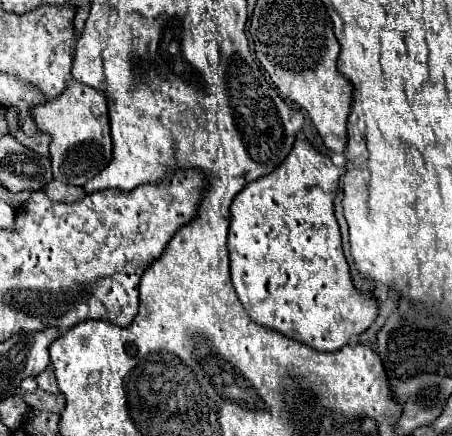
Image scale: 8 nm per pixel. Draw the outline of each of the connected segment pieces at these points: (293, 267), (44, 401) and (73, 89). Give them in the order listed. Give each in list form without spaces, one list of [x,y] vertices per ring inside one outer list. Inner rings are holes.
[[[296,141],[294,143],[294,149],[290,151],[290,155],[284,159],[284,163],[280,167],[276,167],[270,175],[264,175],[256,181],[252,181],[248,187],[244,187],[234,203],[232,203],[232,225],[230,225],[230,269],[232,269],[232,283],[234,283],[234,289],[236,289],[236,295],[238,299],[242,301],[246,313],[250,315],[250,319],[262,327],[268,327],[272,331],[278,331],[286,337],[292,337],[312,349],[318,349],[318,351],[338,351],[342,349],[344,345],[352,343],[358,335],[362,335],[368,325],[374,323],[376,319],[376,301],[374,299],[368,299],[364,295],[360,295],[354,285],[352,285],[352,279],[350,279],[350,271],[348,271],[348,263],[342,255],[342,243],[340,243],[340,229],[338,229],[338,223],[336,223],[336,217],[334,217],[334,197],[336,197],[336,189],[338,189],[338,179],[342,175],[342,169],[338,169],[330,157],[326,155],[320,155],[308,141]]]
[[[18,389],[18,395],[22,395],[24,397],[24,401],[28,403],[28,405],[36,405],[36,407],[40,407],[40,409],[46,409],[46,411],[54,411],[54,413],[60,413],[62,409],[64,409],[64,397],[58,393],[58,395],[48,395],[46,391],[34,391],[34,393],[22,393],[20,389]]]
[[[68,81],[60,97],[36,105],[32,117],[38,129],[50,137],[50,161],[52,175],[68,185],[82,187],[88,179],[96,177],[112,159],[112,137],[106,97],[78,81]]]

